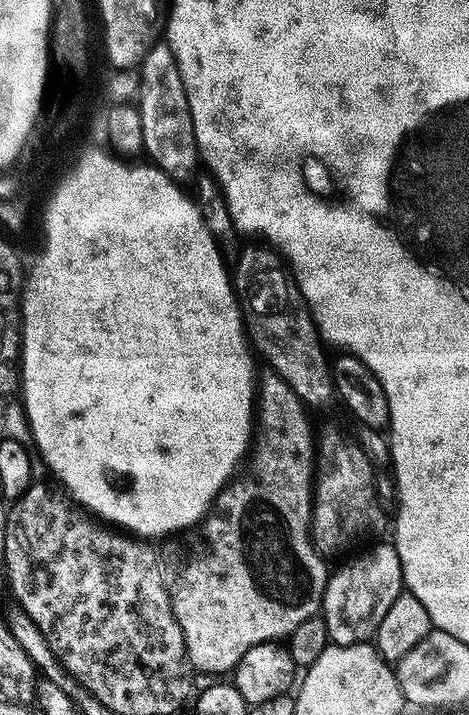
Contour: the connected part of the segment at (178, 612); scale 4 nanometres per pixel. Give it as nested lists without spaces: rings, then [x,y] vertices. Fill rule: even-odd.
[[[261,371],[258,376],[258,407],[254,412],[254,439],[250,445],[250,455],[247,457],[246,467],[243,471],[224,486],[222,493],[224,512],[218,513],[217,516],[208,514],[195,526],[163,541],[162,571],[164,585],[168,591],[168,601],[172,607],[174,618],[182,630],[182,638],[186,642],[188,663],[196,672],[231,673],[246,654],[246,650],[259,644],[283,641],[292,633],[294,626],[299,626],[301,622],[306,622],[306,618],[315,616],[321,611],[324,603],[324,587],[328,585],[330,568],[324,565],[327,564],[325,557],[321,556],[312,544],[310,529],[312,527],[312,489],[314,487],[314,428],[312,432],[312,424],[304,412],[307,412],[306,405],[298,398],[298,394],[294,394],[294,390],[290,390],[290,386],[286,386],[286,382],[282,382],[282,378],[277,372]]]

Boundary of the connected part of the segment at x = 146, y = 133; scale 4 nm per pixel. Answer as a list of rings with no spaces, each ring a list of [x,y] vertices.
[[[157,42],[140,61],[138,71],[138,109],[142,122],[143,151],[152,159],[149,161],[172,180],[185,182],[195,174],[196,164],[198,166],[201,159],[196,145],[194,122],[190,118],[190,102],[186,102],[186,90],[178,74],[178,62],[167,43]]]

